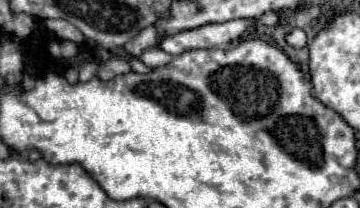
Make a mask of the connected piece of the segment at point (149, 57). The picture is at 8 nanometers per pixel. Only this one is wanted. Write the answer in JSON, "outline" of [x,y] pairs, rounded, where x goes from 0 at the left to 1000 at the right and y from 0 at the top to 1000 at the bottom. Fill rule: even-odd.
{"outline":[[[411,231],[394,269],[383,269],[383,288],[394,288],[417,327],[444,327],[444,317],[461,317],[472,298],[472,260],[450,250],[439,231]]]}

